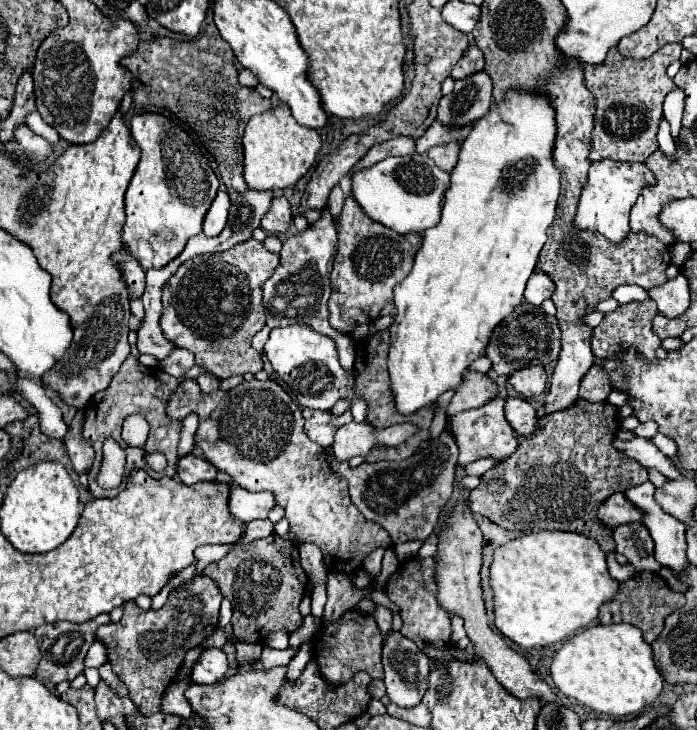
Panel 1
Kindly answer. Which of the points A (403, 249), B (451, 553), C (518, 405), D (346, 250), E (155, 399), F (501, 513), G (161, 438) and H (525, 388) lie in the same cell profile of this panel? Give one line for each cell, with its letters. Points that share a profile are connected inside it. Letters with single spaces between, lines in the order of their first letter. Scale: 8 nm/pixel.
A D
B
C
E G
F
H

